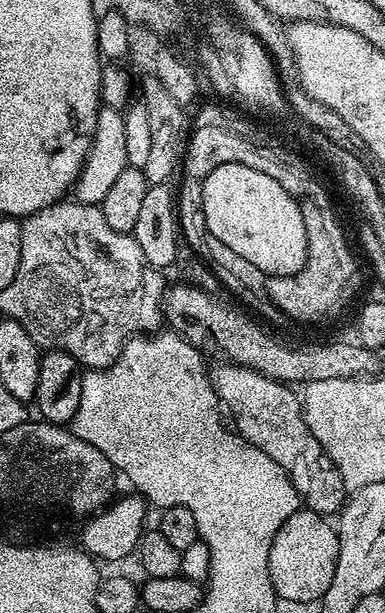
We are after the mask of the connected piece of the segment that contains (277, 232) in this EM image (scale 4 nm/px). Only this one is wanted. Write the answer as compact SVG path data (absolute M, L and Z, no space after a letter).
M231 161L214 167L203 184L202 212L205 214L204 229L208 233L217 236L223 244L227 244L232 251L239 252L244 259L251 260L268 277L289 277L303 268L308 254L307 232L298 199L292 193L284 191L278 181L263 172Z

